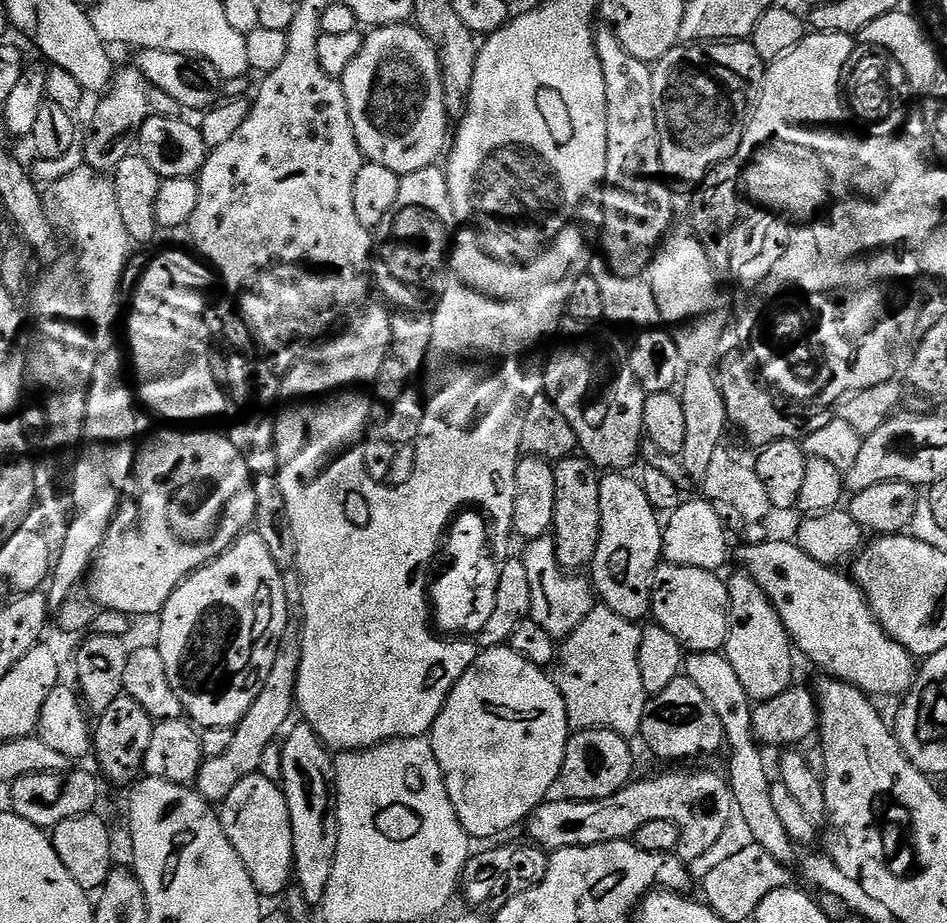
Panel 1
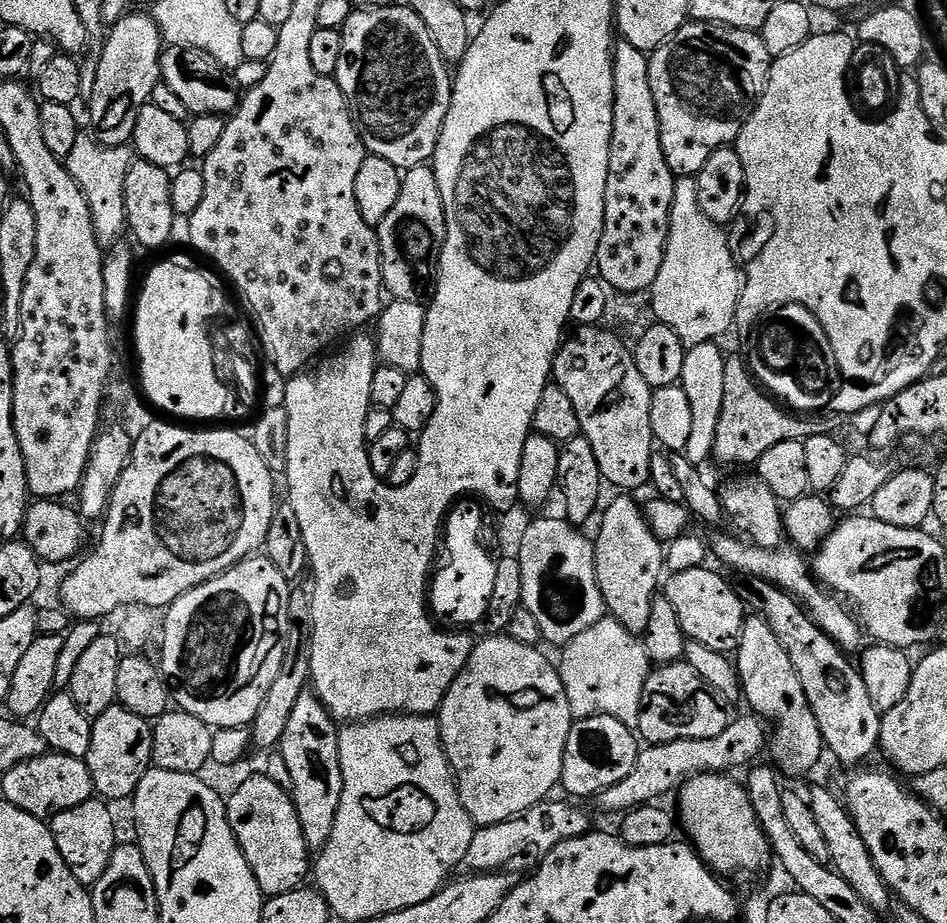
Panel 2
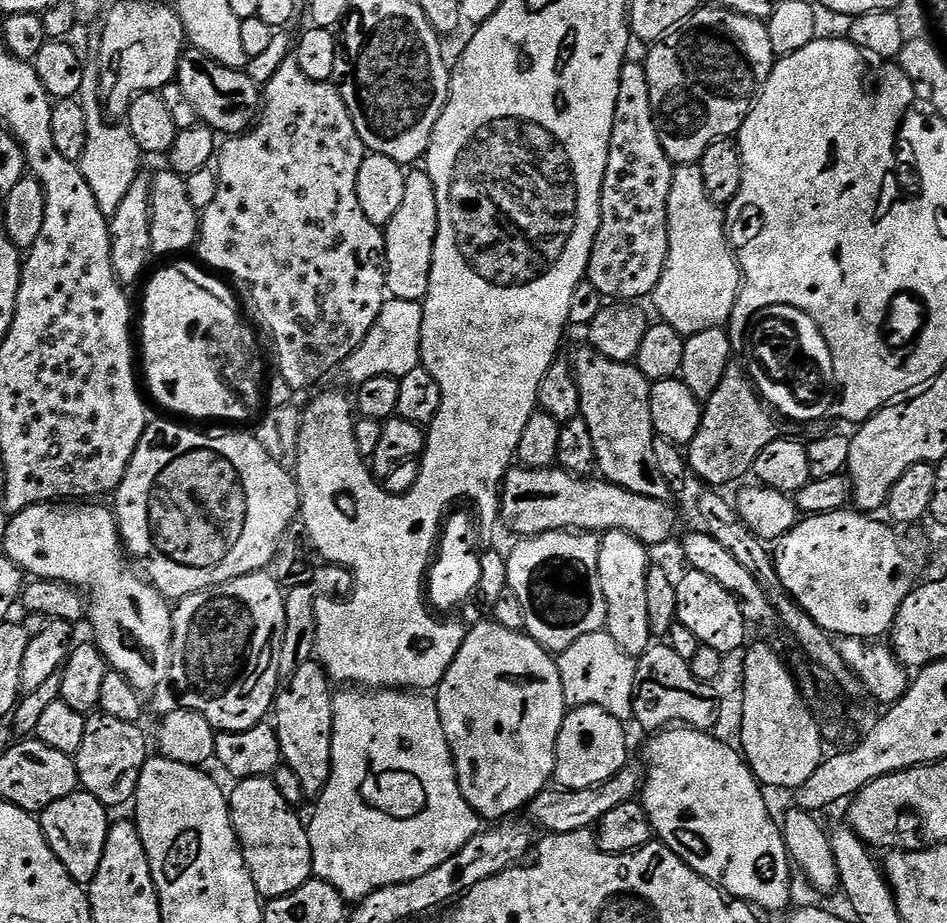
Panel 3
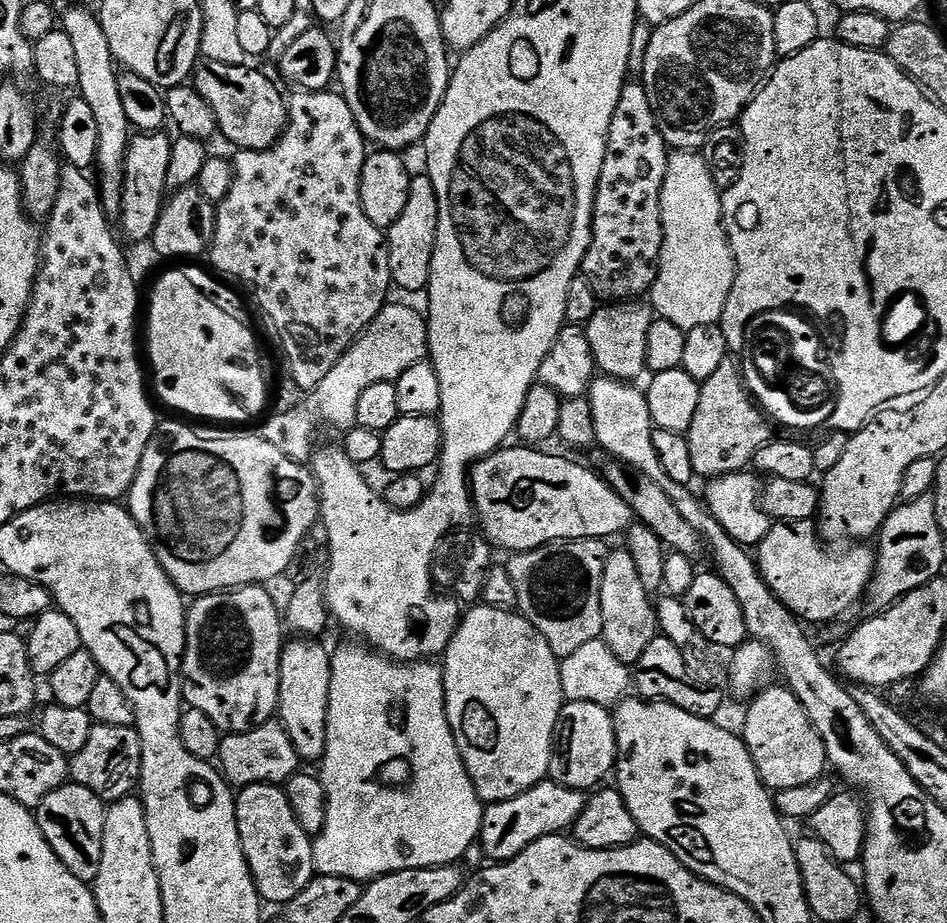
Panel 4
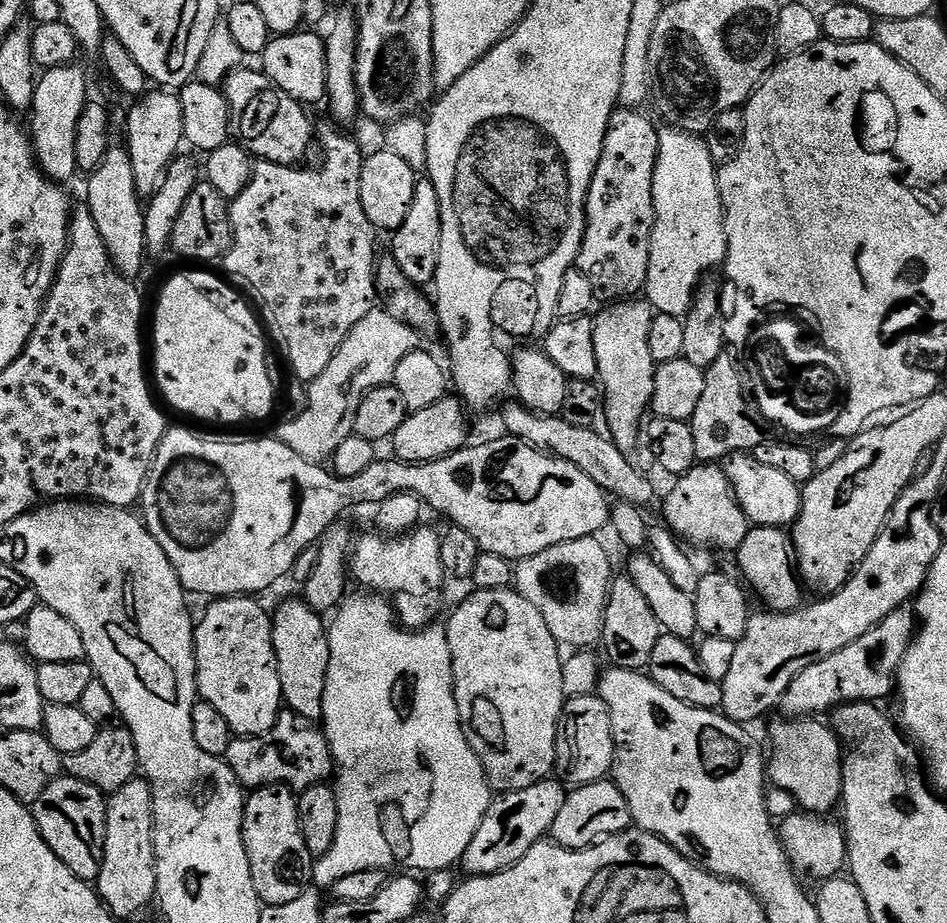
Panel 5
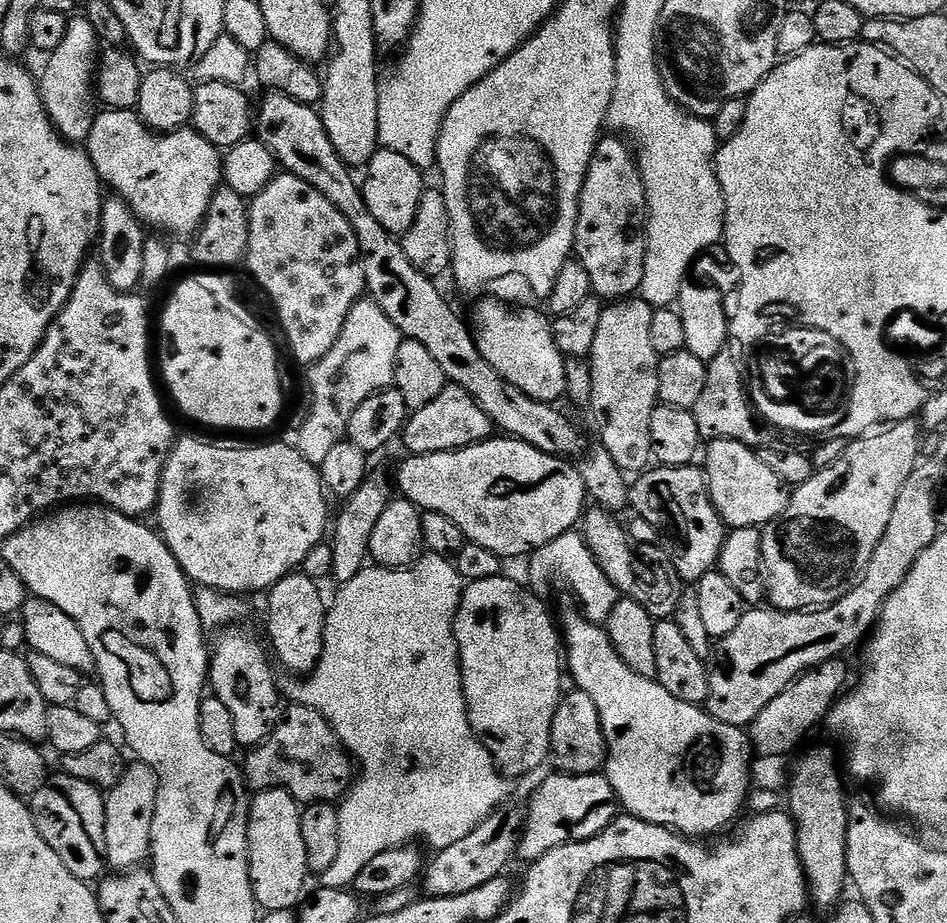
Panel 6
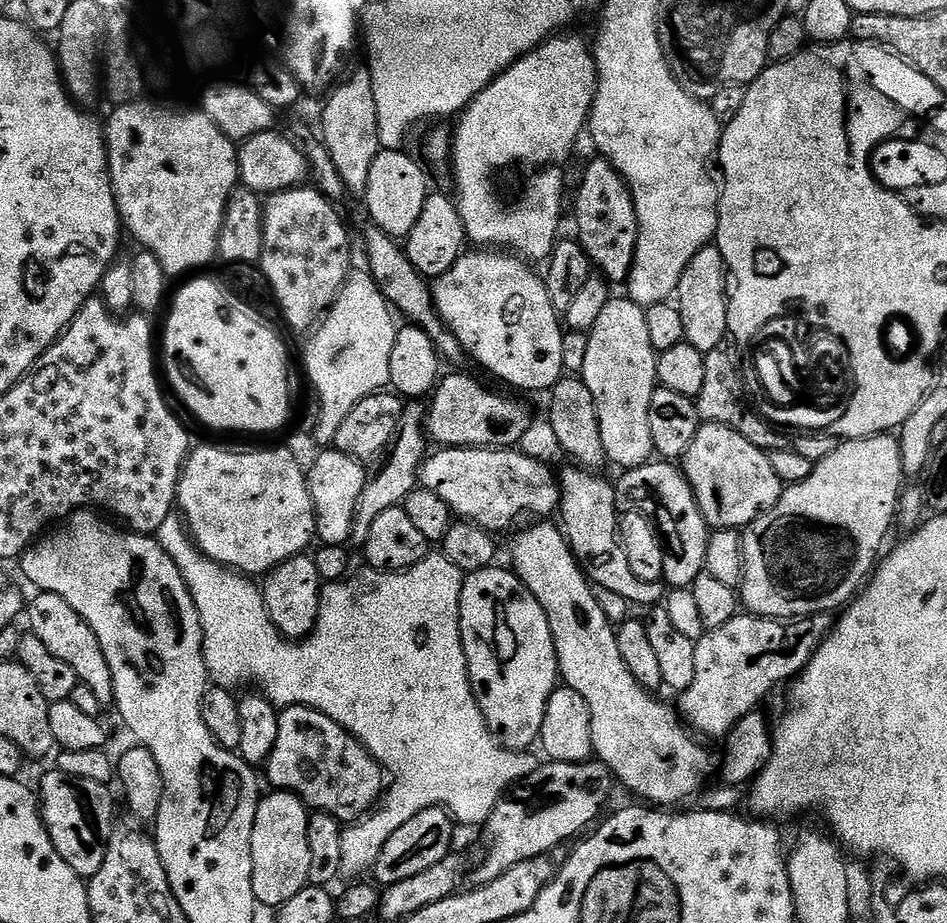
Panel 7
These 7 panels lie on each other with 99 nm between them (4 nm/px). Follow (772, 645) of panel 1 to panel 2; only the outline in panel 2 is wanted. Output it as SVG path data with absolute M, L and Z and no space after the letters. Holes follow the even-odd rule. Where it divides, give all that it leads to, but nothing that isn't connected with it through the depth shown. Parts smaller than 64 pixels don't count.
M752 614L745 619L734 663L740 676L743 699L748 699L752 707L749 709L761 720L776 726L770 734L771 763L785 777L800 776L810 771L819 762L820 755L825 755L824 739L814 718L814 710L806 698L806 690L802 690L802 682L794 670L794 662L790 662L790 654L782 650L782 642L778 642L774 630L770 630L760 616Z

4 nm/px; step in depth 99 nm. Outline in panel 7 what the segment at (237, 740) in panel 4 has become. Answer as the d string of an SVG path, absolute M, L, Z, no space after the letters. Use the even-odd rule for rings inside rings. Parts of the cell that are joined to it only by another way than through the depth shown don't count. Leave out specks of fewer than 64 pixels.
M286 708L279 713L279 718L278 742L274 742L274 750L266 765L268 780L273 789L293 792L309 809L325 812L341 822L355 822L377 807L386 788L386 773L359 740L338 726L336 720L312 708Z

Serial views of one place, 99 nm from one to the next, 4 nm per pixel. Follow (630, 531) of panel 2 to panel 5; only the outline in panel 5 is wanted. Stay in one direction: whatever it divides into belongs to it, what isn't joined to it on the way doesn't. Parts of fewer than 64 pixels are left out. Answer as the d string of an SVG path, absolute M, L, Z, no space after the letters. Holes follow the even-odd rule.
M626 574L617 575L608 587L608 605L604 615L602 649L608 655L607 663L617 668L647 669L654 642L658 642L661 634L658 618L654 618L654 610L650 610L650 602L646 602L642 590L638 590Z

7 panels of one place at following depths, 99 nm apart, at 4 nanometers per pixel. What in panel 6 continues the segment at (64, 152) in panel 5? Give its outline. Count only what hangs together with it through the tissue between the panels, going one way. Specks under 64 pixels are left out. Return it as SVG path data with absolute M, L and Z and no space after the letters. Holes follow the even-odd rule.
M85 16L71 17L62 43L47 57L48 64L38 82L47 116L60 136L69 143L85 143L98 115L95 95L95 71L100 57L98 47L99 38L89 20Z

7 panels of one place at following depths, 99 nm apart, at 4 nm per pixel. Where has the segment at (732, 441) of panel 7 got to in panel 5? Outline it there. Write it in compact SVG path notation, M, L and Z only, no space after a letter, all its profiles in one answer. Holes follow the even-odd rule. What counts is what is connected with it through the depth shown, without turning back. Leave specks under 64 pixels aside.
M735 452L733 456L723 461L722 467L736 496L738 506L742 506L749 522L765 528L782 529L795 524L800 513L802 488L794 482L794 478L789 478L779 470L758 462L756 455L747 452Z

